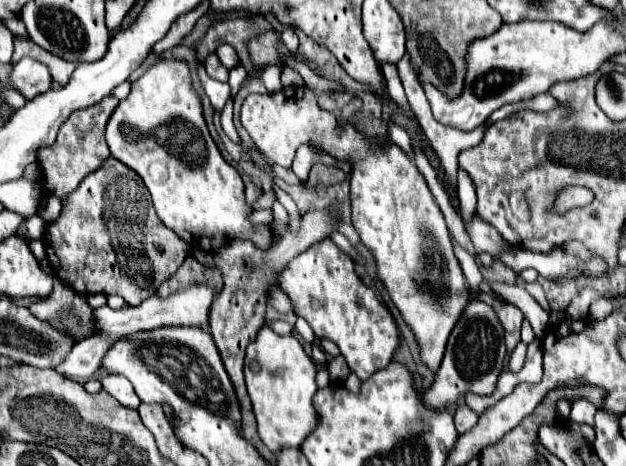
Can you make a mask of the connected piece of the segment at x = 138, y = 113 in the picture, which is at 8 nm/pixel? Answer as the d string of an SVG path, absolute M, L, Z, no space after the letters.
M159 58L157 64L153 64L153 66L151 66L151 68L149 68L133 86L131 86L129 96L127 96L123 102L117 104L113 116L109 118L105 138L107 138L107 142L109 142L111 156L115 156L117 160L121 160L121 162L127 164L129 168L133 168L133 170L143 178L145 186L147 186L149 192L151 192L151 198L153 198L153 204L155 204L155 210L157 210L157 216L161 218L161 222L163 222L167 228L171 228L177 236L181 236L187 244L191 244L191 248L201 248L201 250L205 250L205 252L217 252L221 246L225 246L227 242L231 242L231 240L235 240L235 238L253 240L255 246L257 246L257 248L263 248L263 250L267 250L267 248L271 246L271 232L269 232L265 226L251 226L251 224L249 224L249 218L247 218L247 216L251 214L251 208L249 208L247 202L245 202L243 180L241 180L239 172L223 160L219 148L215 146L215 142L213 142L213 138L211 138L211 134L209 134L209 130L207 130L207 124L205 124L205 120L203 120L201 102L199 102L199 96L197 96L197 94L193 92L193 88L191 88L191 76L189 76L189 68L187 68L185 62L179 62L179 60L163 60L163 58Z

